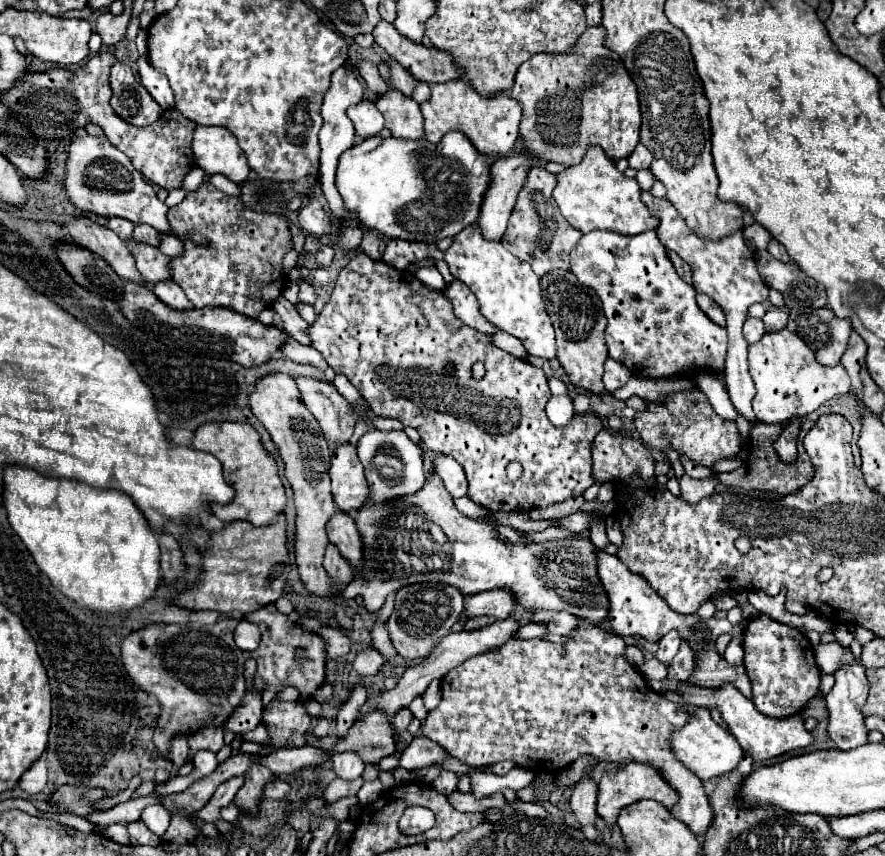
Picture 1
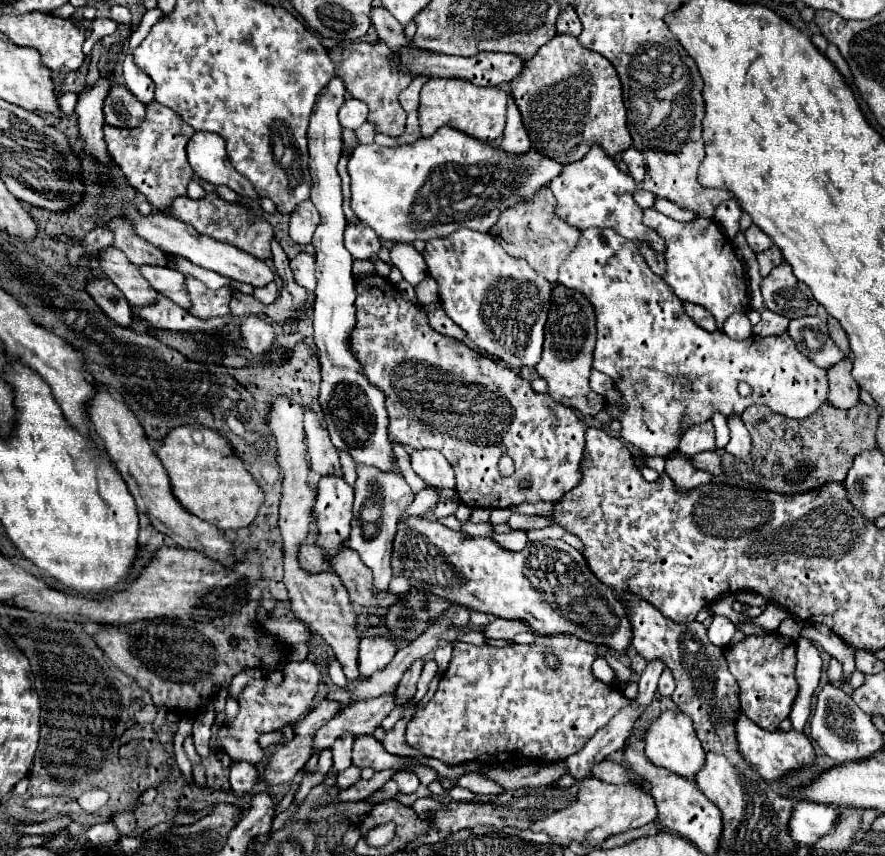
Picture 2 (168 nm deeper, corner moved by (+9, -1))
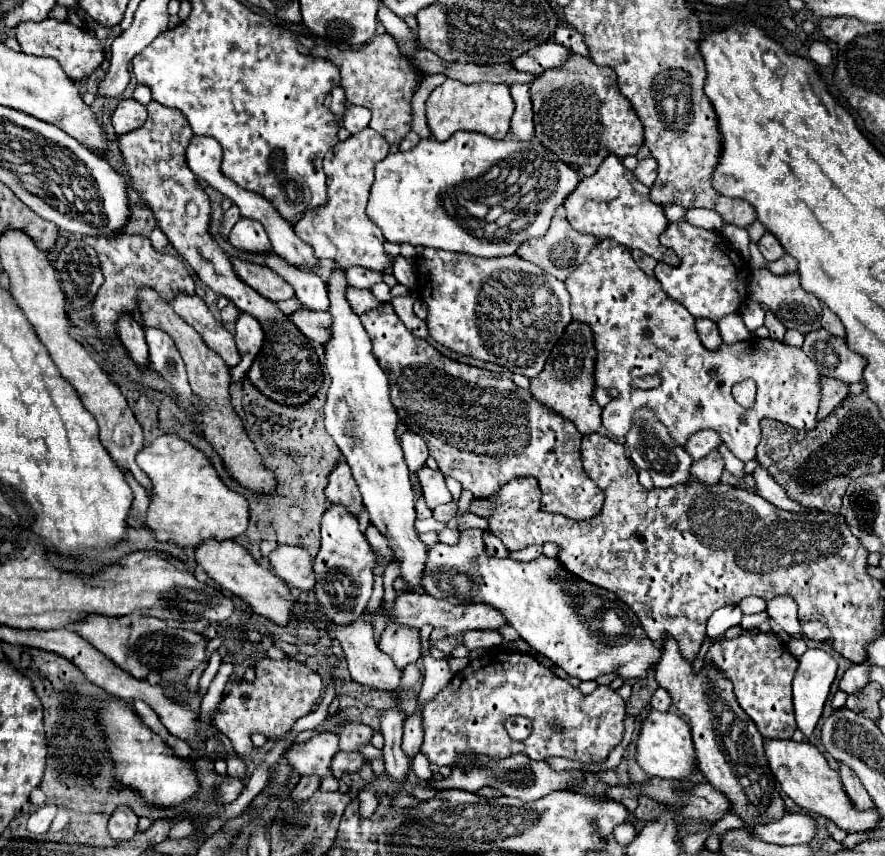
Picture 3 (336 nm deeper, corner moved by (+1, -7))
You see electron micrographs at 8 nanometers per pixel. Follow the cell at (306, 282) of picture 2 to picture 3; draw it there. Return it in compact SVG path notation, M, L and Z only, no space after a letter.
M277 254L267 258L267 266L293 286L295 298L305 308L309 308L309 310L327 310L329 308L327 286L315 272L295 268L295 266L287 264L283 258L279 258Z

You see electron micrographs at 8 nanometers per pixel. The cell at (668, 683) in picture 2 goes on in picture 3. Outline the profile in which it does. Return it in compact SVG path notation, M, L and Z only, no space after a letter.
M657 688L655 694L653 694L653 702L651 706L659 712L667 712L669 706L671 706L671 698L669 698L669 692L665 688Z

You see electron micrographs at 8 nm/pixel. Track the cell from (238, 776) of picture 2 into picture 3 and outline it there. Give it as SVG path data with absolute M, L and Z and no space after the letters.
M237 754L227 756L227 776L239 778L239 780L245 780L247 778L247 764Z

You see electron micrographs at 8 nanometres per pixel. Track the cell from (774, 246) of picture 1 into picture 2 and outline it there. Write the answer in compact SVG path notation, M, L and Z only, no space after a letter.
M771 246L769 250L757 254L757 260L759 260L761 276L767 276L775 266L779 266L783 262L783 256L781 256L781 250L777 246Z

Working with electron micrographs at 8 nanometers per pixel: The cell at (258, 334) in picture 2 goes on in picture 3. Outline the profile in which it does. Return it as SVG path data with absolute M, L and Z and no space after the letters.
M239 314L237 322L235 322L235 342L237 342L237 348L239 348L241 362L231 370L233 382L239 380L239 376L247 374L255 356L261 352L263 338L265 338L265 332L263 332L259 320L249 316L249 314Z

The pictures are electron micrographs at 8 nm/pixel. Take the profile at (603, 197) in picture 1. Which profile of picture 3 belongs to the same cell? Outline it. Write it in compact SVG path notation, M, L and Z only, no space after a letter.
M609 154L593 176L587 176L581 180L577 188L565 198L563 206L567 210L569 224L577 232L597 236L599 240L609 238L631 250L639 248L645 254L653 256L655 260L665 260L665 264L669 266L679 264L677 254L665 248L665 256L663 256L663 250L659 244L659 234L669 224L663 216L661 206L649 200L649 188L643 186L635 178L635 174L621 164L621 160L615 154Z

